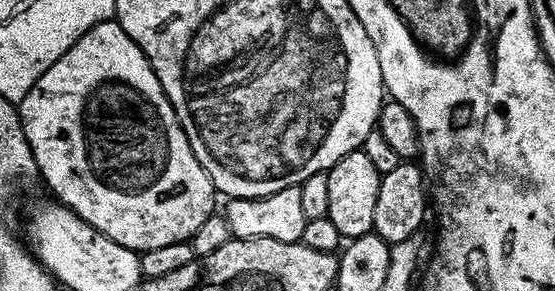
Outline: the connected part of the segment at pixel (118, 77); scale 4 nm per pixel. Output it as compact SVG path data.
M114 19L99 21L89 31L85 31L85 35L81 35L81 39L77 39L77 43L73 43L73 47L69 47L69 51L65 51L65 55L61 55L61 59L57 59L57 63L53 63L53 67L49 67L45 75L41 75L41 79L37 79L29 95L25 95L25 99L18 102L18 107L25 127L25 135L29 139L29 147L33 151L33 159L39 168L41 181L56 193L52 194L62 204L68 205L81 219L85 219L85 223L89 223L109 239L121 243L126 249L146 251L153 247L169 247L169 243L190 241L197 227L201 227L201 223L205 223L205 219L216 212L217 194L211 185L209 175L205 175L201 163L197 163L189 139L165 91L161 91L161 83L149 59L143 54L137 42L121 28L118 21Z

